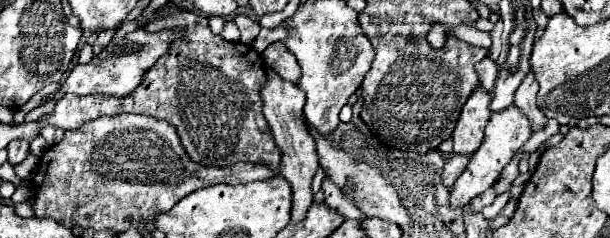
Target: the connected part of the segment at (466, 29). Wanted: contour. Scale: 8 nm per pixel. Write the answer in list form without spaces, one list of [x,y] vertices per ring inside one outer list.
[[[459,24],[459,26],[451,28],[447,34],[453,36],[453,38],[457,38],[457,40],[463,40],[463,42],[467,42],[471,46],[485,48],[485,50],[491,46],[489,32],[481,32],[481,30],[473,28],[473,26],[469,26],[469,24]]]

